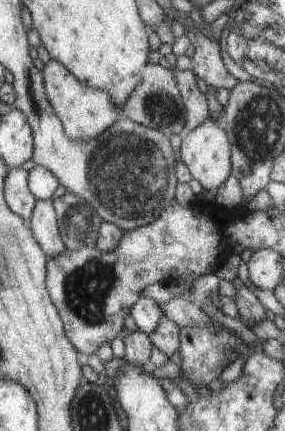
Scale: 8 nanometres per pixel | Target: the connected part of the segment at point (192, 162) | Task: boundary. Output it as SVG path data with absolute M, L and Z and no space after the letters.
M207 118L200 126L181 136L177 150L179 159L187 166L191 178L197 180L204 191L216 191L230 174L231 160L228 160L228 156L231 156L231 146L226 142L226 135L211 118Z

